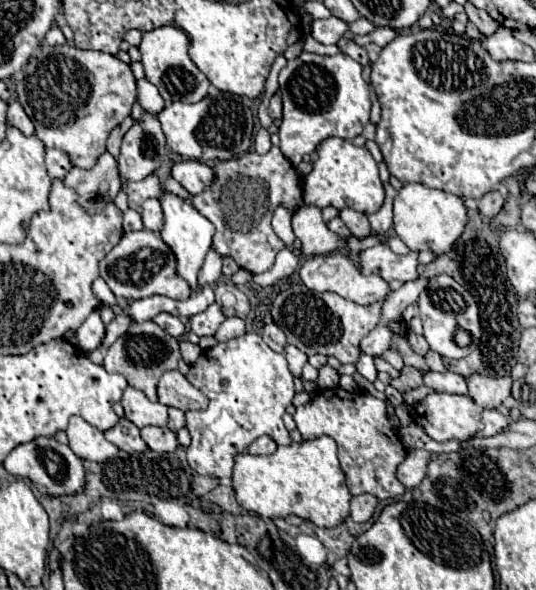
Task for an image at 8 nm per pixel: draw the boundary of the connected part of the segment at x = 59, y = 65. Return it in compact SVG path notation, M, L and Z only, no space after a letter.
M44 43L28 61L24 73L24 81L18 81L16 85L16 95L36 127L36 137L44 143L44 147L64 151L74 167L92 169L98 157L106 151L106 139L110 131L118 127L132 111L136 99L136 79L130 65L102 51L78 49L70 45L50 47Z

